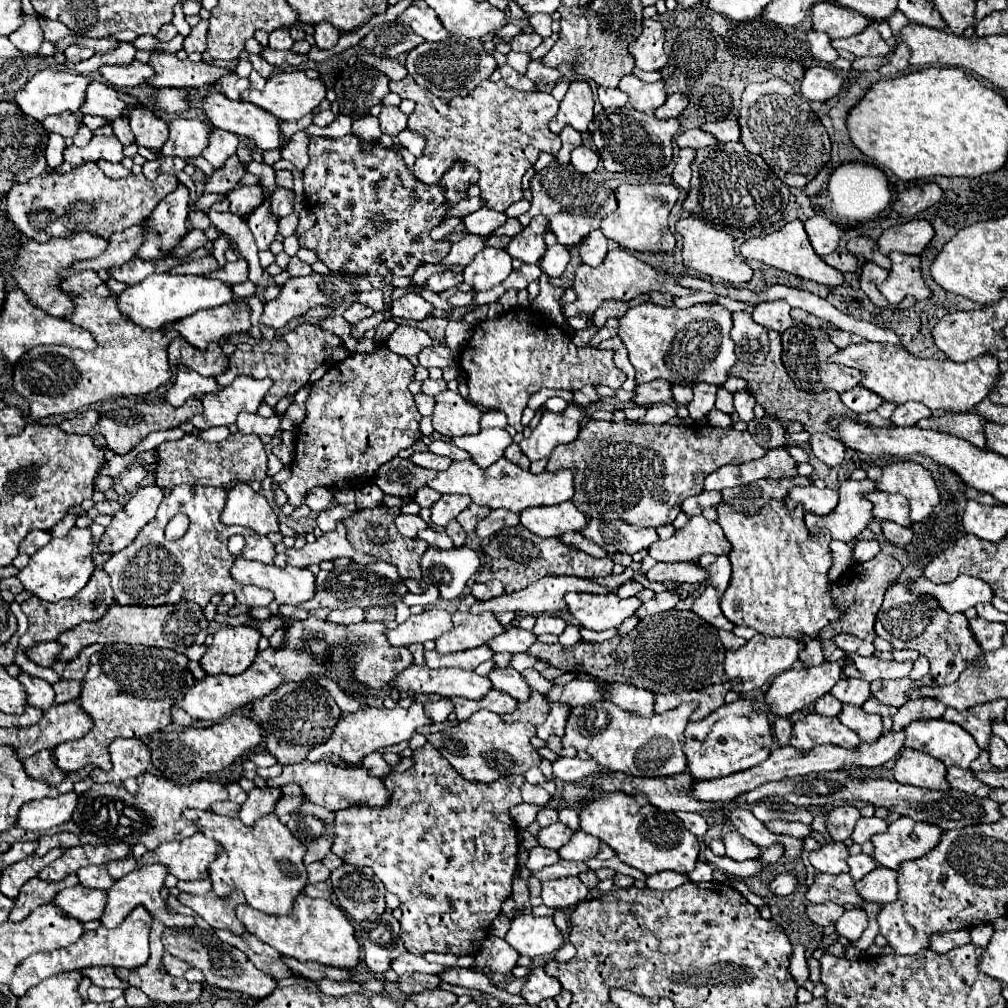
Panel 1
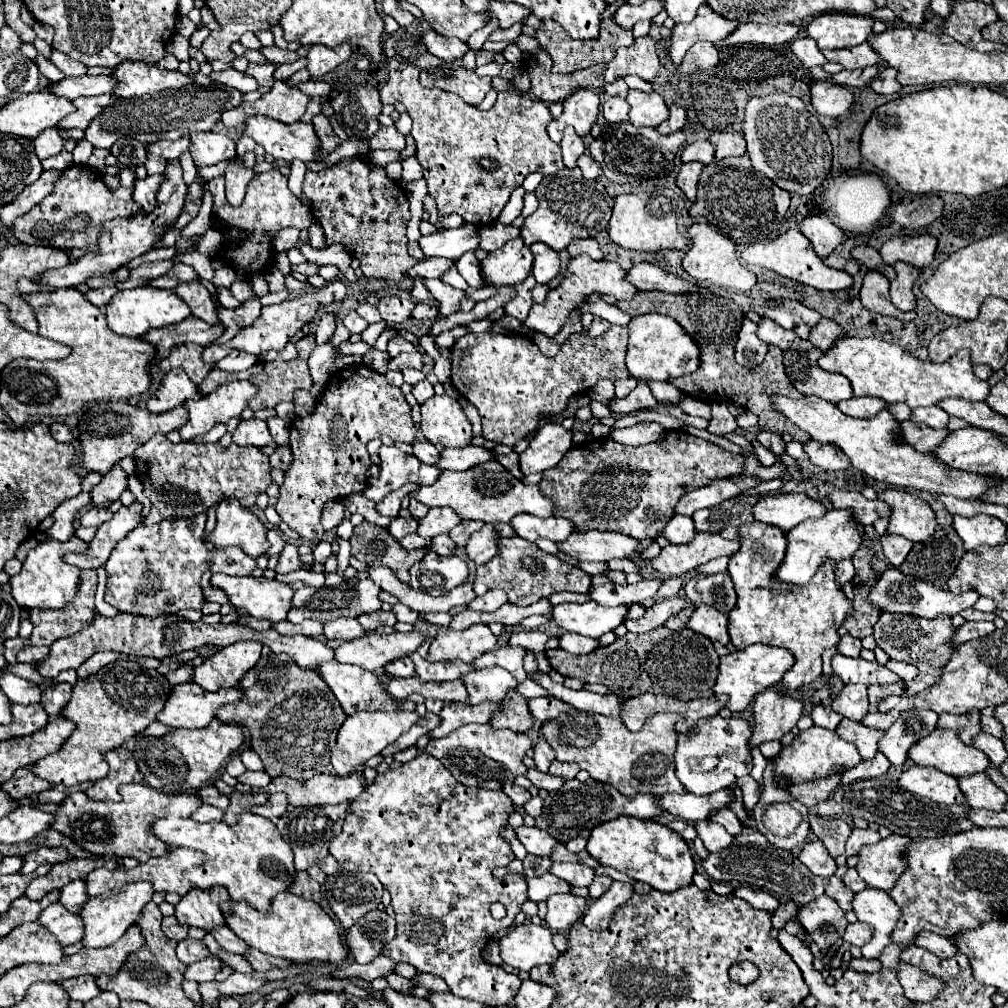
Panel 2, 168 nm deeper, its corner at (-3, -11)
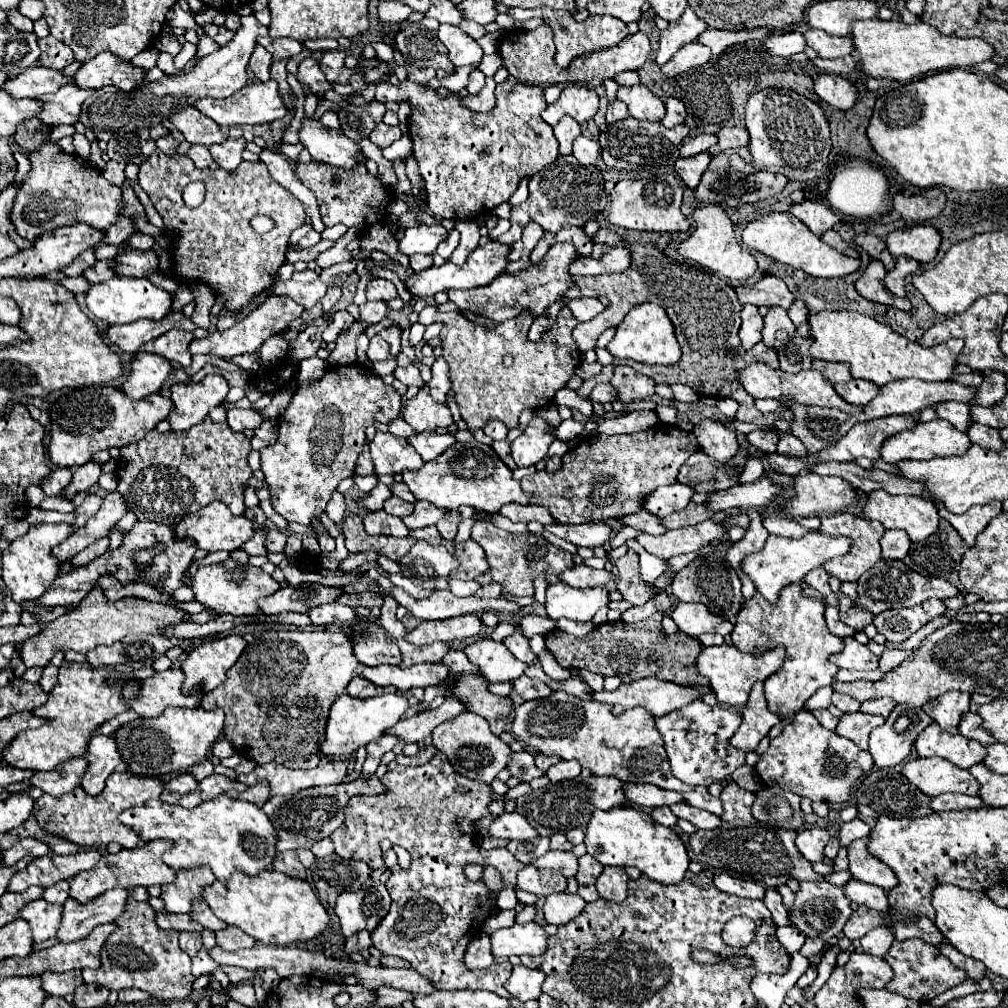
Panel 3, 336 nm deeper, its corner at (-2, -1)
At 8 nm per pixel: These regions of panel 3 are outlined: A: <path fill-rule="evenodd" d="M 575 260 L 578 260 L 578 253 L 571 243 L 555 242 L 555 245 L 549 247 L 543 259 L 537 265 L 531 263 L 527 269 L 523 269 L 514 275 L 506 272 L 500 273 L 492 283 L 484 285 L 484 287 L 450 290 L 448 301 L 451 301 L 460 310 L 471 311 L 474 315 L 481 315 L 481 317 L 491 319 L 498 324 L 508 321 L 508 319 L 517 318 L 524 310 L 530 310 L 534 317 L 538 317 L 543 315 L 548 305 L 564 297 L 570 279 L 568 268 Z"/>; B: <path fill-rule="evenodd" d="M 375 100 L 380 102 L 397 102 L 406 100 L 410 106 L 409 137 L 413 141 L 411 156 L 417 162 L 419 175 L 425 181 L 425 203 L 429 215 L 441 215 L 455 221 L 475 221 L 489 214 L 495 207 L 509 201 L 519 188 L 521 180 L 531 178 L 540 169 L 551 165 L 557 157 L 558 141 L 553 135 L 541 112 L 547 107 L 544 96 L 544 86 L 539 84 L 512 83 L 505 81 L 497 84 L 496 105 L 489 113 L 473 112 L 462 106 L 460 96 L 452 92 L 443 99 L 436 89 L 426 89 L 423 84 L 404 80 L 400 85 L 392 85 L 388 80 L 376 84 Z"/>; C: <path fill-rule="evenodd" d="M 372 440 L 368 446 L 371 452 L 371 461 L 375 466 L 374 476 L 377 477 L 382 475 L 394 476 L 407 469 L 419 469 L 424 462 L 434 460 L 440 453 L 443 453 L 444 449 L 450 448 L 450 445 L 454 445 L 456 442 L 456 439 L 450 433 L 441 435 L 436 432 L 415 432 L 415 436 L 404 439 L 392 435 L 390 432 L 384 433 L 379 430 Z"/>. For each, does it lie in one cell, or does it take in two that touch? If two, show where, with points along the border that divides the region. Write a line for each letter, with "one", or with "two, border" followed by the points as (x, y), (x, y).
A: one
B: one
C: two, border (407, 439), (415, 451), (423, 462)

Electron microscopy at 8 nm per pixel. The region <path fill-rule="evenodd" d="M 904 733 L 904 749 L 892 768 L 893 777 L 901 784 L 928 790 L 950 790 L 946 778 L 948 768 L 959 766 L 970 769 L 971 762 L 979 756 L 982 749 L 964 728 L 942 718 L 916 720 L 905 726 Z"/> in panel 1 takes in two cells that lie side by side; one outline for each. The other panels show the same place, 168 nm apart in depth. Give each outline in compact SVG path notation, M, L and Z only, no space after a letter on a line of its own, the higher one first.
M922 719L907 724L904 729L905 743L904 748L919 750L925 752L941 760L947 768L951 766L959 766L959 768L970 769L970 764L979 756L982 748L979 748L973 736L964 728L947 722L947 720L939 719Z
M904 748L892 770L896 782L928 790L950 790L947 766L925 752Z

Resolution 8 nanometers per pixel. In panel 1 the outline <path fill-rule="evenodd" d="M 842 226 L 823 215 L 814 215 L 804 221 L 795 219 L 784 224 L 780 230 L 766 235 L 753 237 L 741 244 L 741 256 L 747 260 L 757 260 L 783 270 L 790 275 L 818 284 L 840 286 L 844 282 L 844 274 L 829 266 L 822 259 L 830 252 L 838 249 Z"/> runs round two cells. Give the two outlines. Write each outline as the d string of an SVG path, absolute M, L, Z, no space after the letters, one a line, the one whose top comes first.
M814 215L804 220L811 246L818 256L826 256L838 249L842 226L823 215Z
M795 219L773 233L745 240L741 244L740 251L741 256L747 260L757 260L790 275L808 281L812 280L818 284L840 286L844 282L844 274L825 263L822 257L814 251L802 220Z

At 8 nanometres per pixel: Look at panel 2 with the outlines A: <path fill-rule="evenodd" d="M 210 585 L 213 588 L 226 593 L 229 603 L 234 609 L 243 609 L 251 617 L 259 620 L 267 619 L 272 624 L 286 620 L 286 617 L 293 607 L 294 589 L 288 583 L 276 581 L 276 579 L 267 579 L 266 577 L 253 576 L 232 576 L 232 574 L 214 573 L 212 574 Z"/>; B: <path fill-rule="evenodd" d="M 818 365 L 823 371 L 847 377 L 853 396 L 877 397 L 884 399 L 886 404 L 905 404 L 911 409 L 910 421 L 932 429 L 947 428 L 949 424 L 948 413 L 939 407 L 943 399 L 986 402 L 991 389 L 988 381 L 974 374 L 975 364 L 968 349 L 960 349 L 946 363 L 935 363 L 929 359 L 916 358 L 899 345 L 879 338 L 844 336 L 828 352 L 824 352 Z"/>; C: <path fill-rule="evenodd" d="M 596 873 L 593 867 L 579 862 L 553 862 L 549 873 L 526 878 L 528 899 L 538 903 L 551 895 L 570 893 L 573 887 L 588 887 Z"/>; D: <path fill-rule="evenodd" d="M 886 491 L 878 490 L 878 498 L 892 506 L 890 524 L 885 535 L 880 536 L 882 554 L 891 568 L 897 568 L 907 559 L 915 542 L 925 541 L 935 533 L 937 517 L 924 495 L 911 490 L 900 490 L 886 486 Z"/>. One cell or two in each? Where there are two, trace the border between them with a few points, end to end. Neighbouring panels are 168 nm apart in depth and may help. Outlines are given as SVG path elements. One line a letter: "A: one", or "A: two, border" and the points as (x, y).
A: one
B: two, border (938, 406), (917, 406), (911, 410)
C: two, border (549, 872), (556, 877), (562, 878), (571, 886)
D: two, border (887, 533), (901, 535), (913, 543)

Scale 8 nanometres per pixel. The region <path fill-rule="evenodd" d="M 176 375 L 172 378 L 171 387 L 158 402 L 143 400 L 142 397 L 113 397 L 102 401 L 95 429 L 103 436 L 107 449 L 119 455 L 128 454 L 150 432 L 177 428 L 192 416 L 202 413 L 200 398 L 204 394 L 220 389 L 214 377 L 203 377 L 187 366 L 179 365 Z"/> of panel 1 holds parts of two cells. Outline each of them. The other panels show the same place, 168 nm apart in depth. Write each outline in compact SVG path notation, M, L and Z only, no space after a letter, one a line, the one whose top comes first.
M179 365L176 375L172 378L171 387L163 396L171 406L182 406L192 397L202 398L204 394L215 393L220 389L214 377L203 377L187 366Z
M113 397L102 402L95 429L103 436L107 449L119 455L128 454L150 432L177 428L192 416L202 413L201 399L197 397L188 399L179 407L171 406L164 399L150 402L142 397Z

